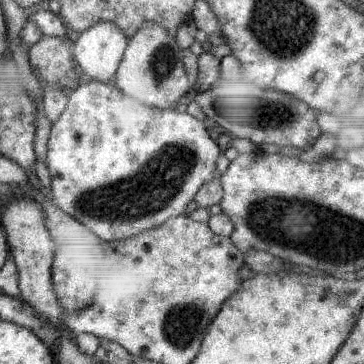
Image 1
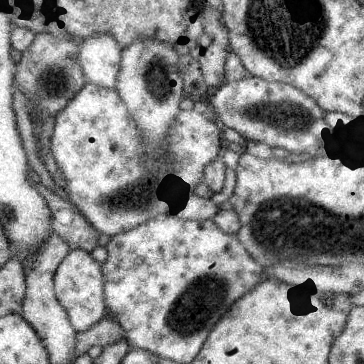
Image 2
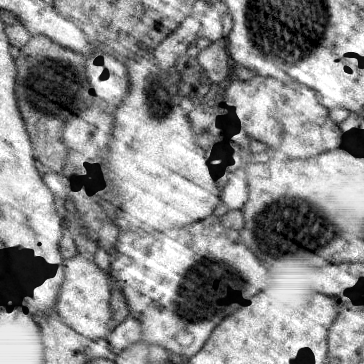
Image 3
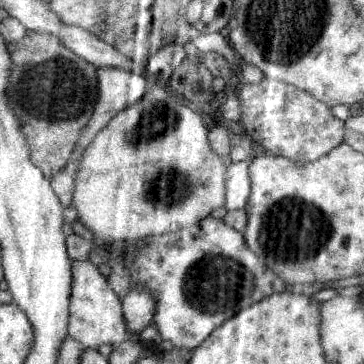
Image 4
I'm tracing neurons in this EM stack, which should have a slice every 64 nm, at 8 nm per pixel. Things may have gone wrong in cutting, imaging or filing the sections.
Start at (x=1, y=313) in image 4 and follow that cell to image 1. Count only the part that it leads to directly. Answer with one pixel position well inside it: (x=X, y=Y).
(x=16, y=355)

